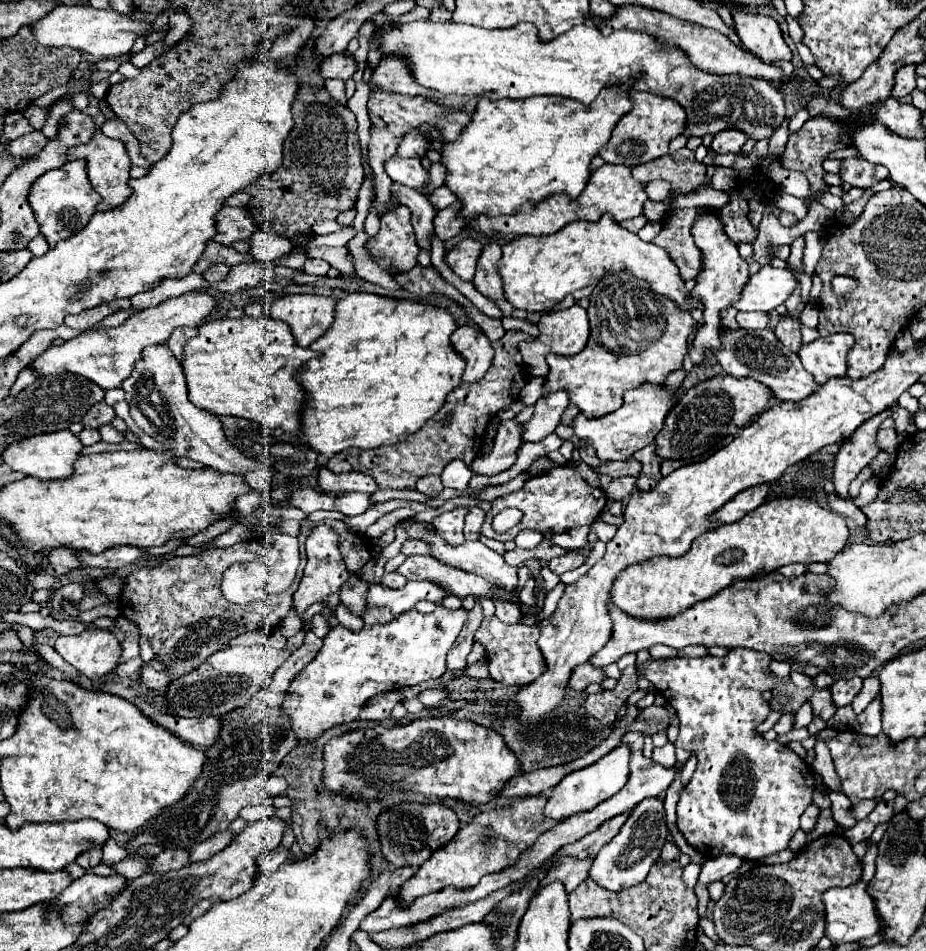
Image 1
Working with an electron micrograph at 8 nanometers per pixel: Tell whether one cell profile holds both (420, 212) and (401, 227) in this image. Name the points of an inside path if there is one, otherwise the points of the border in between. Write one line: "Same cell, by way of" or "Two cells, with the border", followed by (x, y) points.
Two cells, with the border (400, 205), (406, 206), (410, 210), (411, 222), (415, 231), (417, 246), (419, 246), (420, 251)

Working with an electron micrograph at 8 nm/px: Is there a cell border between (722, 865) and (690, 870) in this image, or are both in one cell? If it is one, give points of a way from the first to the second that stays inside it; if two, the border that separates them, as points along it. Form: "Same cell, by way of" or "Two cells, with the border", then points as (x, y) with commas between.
Two cells, with the border (694, 889), (696, 889), (697, 878), (699, 877), (702, 865)

